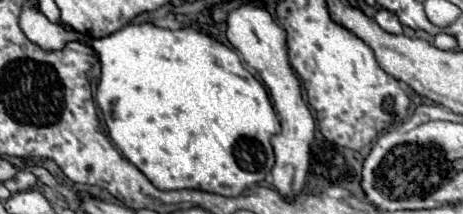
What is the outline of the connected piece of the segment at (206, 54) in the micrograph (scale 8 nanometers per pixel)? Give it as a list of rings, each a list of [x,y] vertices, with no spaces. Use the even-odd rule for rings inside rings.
[[[129,24],[129,26],[121,28],[119,32],[111,34],[111,36],[93,40],[93,48],[95,48],[95,52],[99,54],[99,60],[101,60],[101,80],[99,80],[99,86],[97,86],[97,102],[103,110],[109,136],[115,142],[115,146],[121,150],[121,154],[131,164],[135,164],[151,180],[151,184],[155,188],[161,188],[161,190],[191,188],[191,190],[203,190],[203,192],[213,192],[213,194],[219,194],[219,196],[235,198],[247,186],[263,182],[265,176],[271,172],[275,158],[273,158],[273,148],[271,148],[269,140],[271,140],[273,134],[277,134],[279,118],[277,118],[277,114],[271,106],[271,100],[269,100],[263,84],[253,74],[249,74],[249,70],[243,68],[239,56],[231,48],[227,48],[227,46],[215,42],[213,38],[209,38],[201,32],[195,32],[191,28],[163,30],[163,28],[157,28],[153,24]]]

